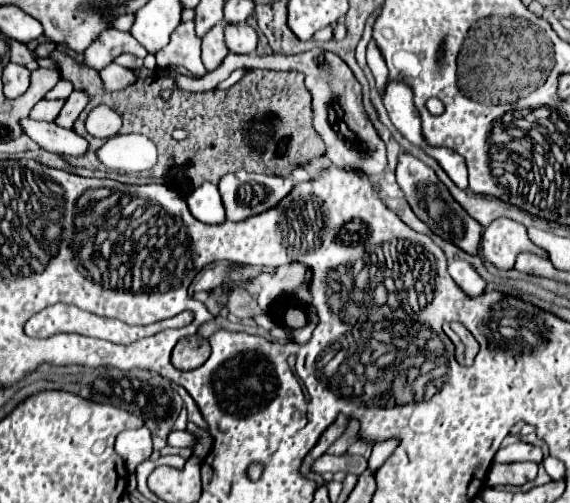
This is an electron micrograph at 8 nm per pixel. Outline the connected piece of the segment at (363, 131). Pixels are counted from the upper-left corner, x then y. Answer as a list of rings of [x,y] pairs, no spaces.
[[[319,47],[297,53],[297,55],[275,55],[275,53],[271,53],[271,55],[257,55],[257,53],[235,55],[235,53],[229,53],[215,71],[207,73],[201,79],[201,83],[195,83],[193,87],[187,87],[187,83],[183,83],[181,75],[175,75],[175,73],[161,73],[161,75],[175,79],[179,89],[207,91],[207,89],[215,89],[215,85],[221,83],[223,79],[227,79],[235,69],[273,69],[273,71],[297,69],[297,71],[301,71],[305,75],[305,87],[309,89],[309,93],[313,97],[313,129],[325,141],[325,157],[337,167],[361,167],[361,171],[369,177],[383,173],[383,169],[387,167],[385,143],[379,137],[379,133],[375,131],[373,123],[369,121],[369,117],[363,109],[363,95],[361,95],[359,81],[355,79],[349,65],[335,53],[327,53],[325,49],[319,49]]]

